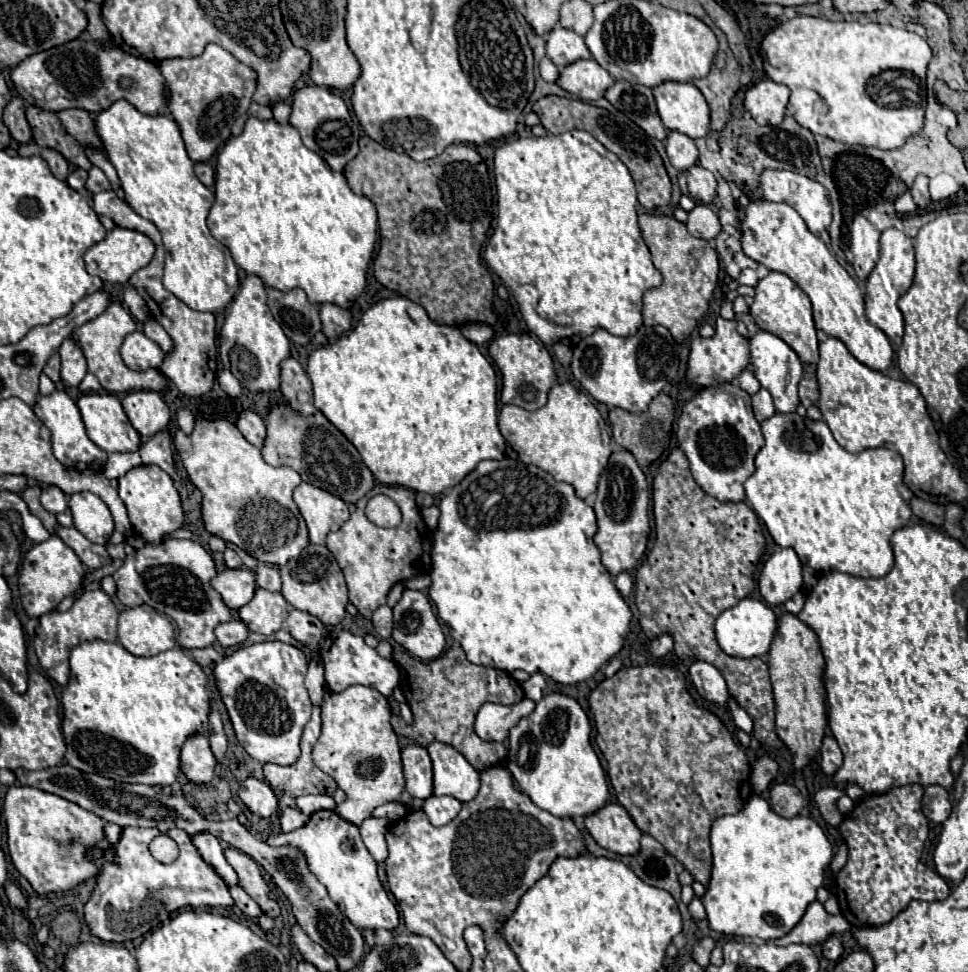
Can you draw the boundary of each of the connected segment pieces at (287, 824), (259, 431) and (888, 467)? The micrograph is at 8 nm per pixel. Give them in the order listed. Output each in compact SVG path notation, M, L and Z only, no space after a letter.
M288 806L280 814L280 828L282 828L282 832L292 832L296 828L302 828L306 824L306 820L308 820L308 816L304 816L304 812L300 812L296 806Z
M244 408L240 414L238 414L238 420L236 420L236 426L238 430L242 432L242 436L254 444L256 448L260 448L264 444L264 438L266 438L266 428L264 428L264 422L262 418L250 410L250 408Z
M796 412L776 414L764 420L762 432L766 444L760 448L756 470L744 482L744 488L752 510L766 524L774 542L782 548L792 548L802 564L808 564L818 572L836 570L856 578L886 576L894 564L890 536L912 520L912 492L902 482L902 456L888 448L850 454L834 440L824 420L814 422Z

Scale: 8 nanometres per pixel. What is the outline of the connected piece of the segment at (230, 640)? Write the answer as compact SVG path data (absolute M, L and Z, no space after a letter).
M232 620L232 622L224 622L218 624L216 632L216 640L220 642L220 646L236 646L242 644L248 638L248 628L242 620Z

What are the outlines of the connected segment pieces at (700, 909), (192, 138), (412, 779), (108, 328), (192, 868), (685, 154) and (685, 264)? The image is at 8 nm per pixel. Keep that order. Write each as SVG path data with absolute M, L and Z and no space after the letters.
M694 896L692 901L688 905L688 910L696 921L706 918L704 905L702 904L701 899L697 896Z
M208 44L206 50L196 58L168 58L168 60L162 60L158 64L158 68L160 68L160 74L164 76L164 98L166 98L168 112L172 114L172 118L180 126L188 156L194 162L208 162L218 152L218 148L222 148L226 144L226 140L230 138L230 128L232 128L234 120L240 118L242 114L246 114L246 110L252 102L252 96L256 92L258 74L250 66L236 60L230 52L226 52L218 44Z
M408 744L402 750L402 764L404 764L408 794L420 800L432 796L432 764L426 748Z
M110 304L106 308L106 312L102 312L100 316L96 316L94 320L86 322L84 326L74 330L74 338L82 344L84 356L88 360L88 372L92 372L102 388L110 394L124 394L130 390L140 390L140 388L148 388L148 390L162 390L166 386L166 378L162 376L160 370L150 368L146 372L134 372L130 370L122 358L120 358L120 346L124 342L124 338L136 330L136 322L132 318L132 314L122 306L122 304Z
M124 828L120 842L110 850L112 860L102 864L96 888L84 904L84 920L90 932L104 942L128 942L144 936L168 916L184 906L232 906L234 900L224 880L200 856L190 836L180 828L168 832L180 848L180 856L172 864L160 864L152 858L148 844L158 836L158 828Z
M676 130L668 132L666 154L668 154L672 166L678 170L686 170L686 168L694 166L698 160L698 150L694 146L694 140Z
M642 214L640 230L652 252L654 266L664 278L660 288L652 288L644 294L644 326L666 326L674 340L682 342L692 334L708 310L708 302L718 282L718 254L708 240L690 236L686 224L678 222L674 216Z

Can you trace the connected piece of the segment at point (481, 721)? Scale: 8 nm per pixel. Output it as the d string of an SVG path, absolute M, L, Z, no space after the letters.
M524 698L518 704L502 706L502 704L484 704L476 714L474 730L486 742L504 742L508 738L508 730L526 714L534 710L534 702Z

